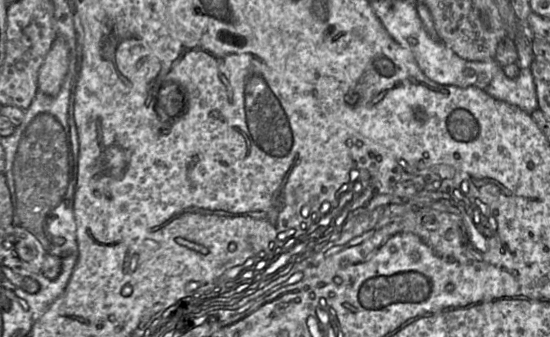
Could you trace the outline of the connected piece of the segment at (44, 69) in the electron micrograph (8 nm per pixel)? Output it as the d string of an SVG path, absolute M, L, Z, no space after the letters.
M56 36L38 72L38 91L48 96L56 96L62 87L68 67L68 44L63 38Z

